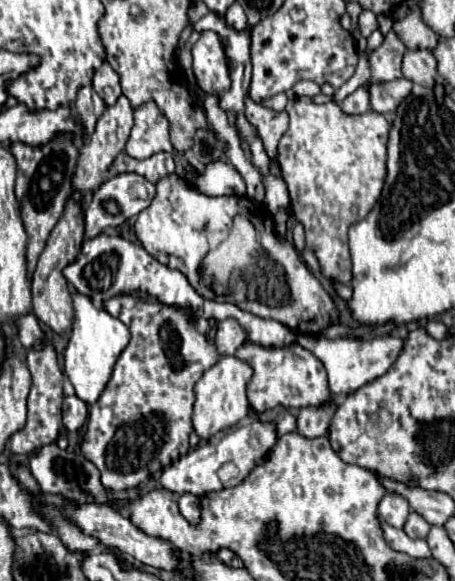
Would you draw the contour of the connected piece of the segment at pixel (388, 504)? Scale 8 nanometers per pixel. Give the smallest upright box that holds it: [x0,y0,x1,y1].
[379,494,409,528]

